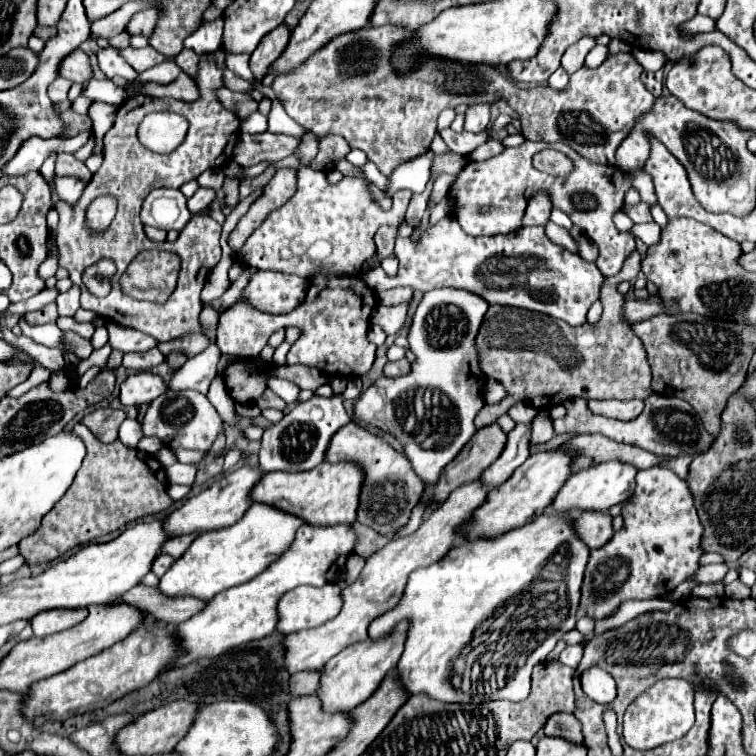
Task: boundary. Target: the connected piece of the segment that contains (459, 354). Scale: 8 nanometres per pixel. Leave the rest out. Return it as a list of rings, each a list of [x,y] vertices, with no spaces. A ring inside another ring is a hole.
[[[434,289],[424,293],[420,301],[420,311],[414,311],[408,343],[416,359],[410,365],[410,373],[402,377],[380,377],[376,379],[370,389],[366,389],[352,405],[354,423],[360,427],[374,427],[394,435],[412,463],[414,473],[422,479],[424,487],[432,487],[438,483],[444,467],[462,451],[462,447],[472,439],[476,433],[474,417],[484,405],[484,373],[480,369],[478,351],[476,351],[476,333],[480,329],[482,317],[488,311],[486,301],[474,297],[472,293],[462,293],[462,289]],[[426,301],[432,301],[432,307],[426,307]]]

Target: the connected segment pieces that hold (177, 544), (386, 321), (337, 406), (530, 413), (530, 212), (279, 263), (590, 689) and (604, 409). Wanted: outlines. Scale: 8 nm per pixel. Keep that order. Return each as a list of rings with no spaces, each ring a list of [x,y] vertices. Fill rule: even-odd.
[[[192,533],[192,535],[182,535],[182,537],[174,537],[172,541],[168,541],[166,545],[164,545],[164,553],[170,553],[172,557],[182,557],[184,555],[184,551],[190,547],[190,543],[194,541],[198,537],[198,533]]]
[[[408,303],[394,305],[394,307],[378,305],[378,307],[372,311],[370,321],[376,323],[376,325],[380,325],[380,327],[386,331],[386,335],[396,335],[396,333],[400,331],[400,327],[404,325],[406,309],[408,309]]]
[[[314,395],[306,403],[298,403],[276,425],[270,425],[264,429],[262,447],[260,447],[260,467],[264,471],[306,471],[306,469],[312,469],[314,465],[320,465],[324,461],[324,453],[326,453],[326,445],[330,437],[346,423],[350,423],[350,415],[346,413],[342,405],[342,397],[338,395],[328,397],[328,399]]]
[[[523,402],[513,405],[508,411],[508,415],[510,415],[516,423],[529,423],[536,413],[537,411],[533,406]]]
[[[536,193],[534,197],[530,197],[528,203],[536,203],[536,205],[528,205],[522,225],[546,225],[550,219],[550,211],[552,211],[552,201],[548,193]]]
[[[300,167],[298,171],[298,191],[296,195],[280,207],[276,213],[270,213],[270,217],[248,237],[244,247],[240,249],[238,257],[252,267],[258,269],[272,269],[272,271],[284,271],[300,277],[308,277],[312,273],[344,273],[344,275],[356,275],[366,259],[374,255],[374,233],[380,225],[399,226],[404,220],[408,204],[412,197],[412,191],[402,189],[396,191],[392,197],[392,208],[384,211],[370,187],[370,183],[362,177],[344,177],[338,183],[328,183],[326,171],[314,171],[310,167]]]
[[[588,669],[586,673],[582,673],[582,689],[584,693],[594,699],[596,703],[612,703],[616,697],[616,683],[614,679],[604,671],[604,669]]]
[[[590,399],[590,409],[594,413],[610,417],[610,419],[620,419],[620,421],[632,421],[644,411],[644,401],[640,399],[628,399],[628,401],[596,401]]]

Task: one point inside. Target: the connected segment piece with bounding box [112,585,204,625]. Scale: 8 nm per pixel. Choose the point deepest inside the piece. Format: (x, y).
(174, 610)

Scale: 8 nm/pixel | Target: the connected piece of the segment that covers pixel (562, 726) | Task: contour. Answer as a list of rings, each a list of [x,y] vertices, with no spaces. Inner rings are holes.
[[[554,713],[554,717],[550,717],[550,721],[546,721],[544,725],[544,733],[554,737],[566,737],[568,741],[580,741],[582,745],[578,719],[570,713]]]

